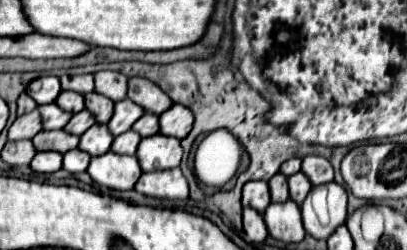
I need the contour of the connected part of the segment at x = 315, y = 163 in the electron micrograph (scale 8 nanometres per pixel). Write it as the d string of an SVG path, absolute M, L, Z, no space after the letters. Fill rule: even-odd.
M315 155L303 157L301 171L307 175L311 185L323 185L323 183L331 183L333 181L333 167L323 157L315 157Z

